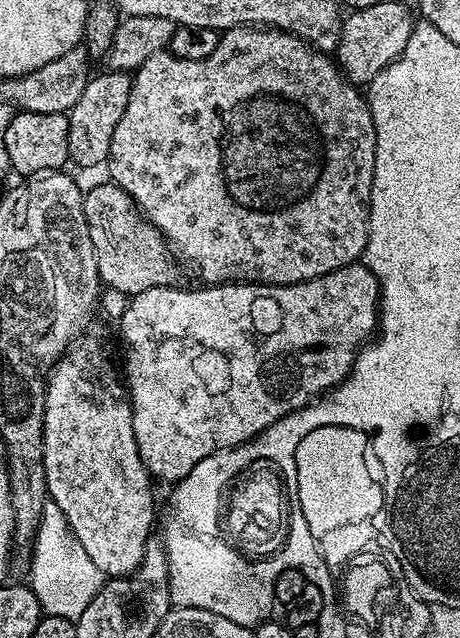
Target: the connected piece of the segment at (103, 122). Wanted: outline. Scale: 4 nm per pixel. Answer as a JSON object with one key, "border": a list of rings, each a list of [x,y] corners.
{"border":[[[105,70],[99,76],[91,75],[84,92],[72,106],[68,115],[68,150],[70,160],[78,163],[82,168],[94,168],[97,164],[105,165],[110,159],[110,147],[112,146],[112,130],[116,130],[116,122],[126,109],[126,99],[130,96],[129,72],[116,72]]]}

